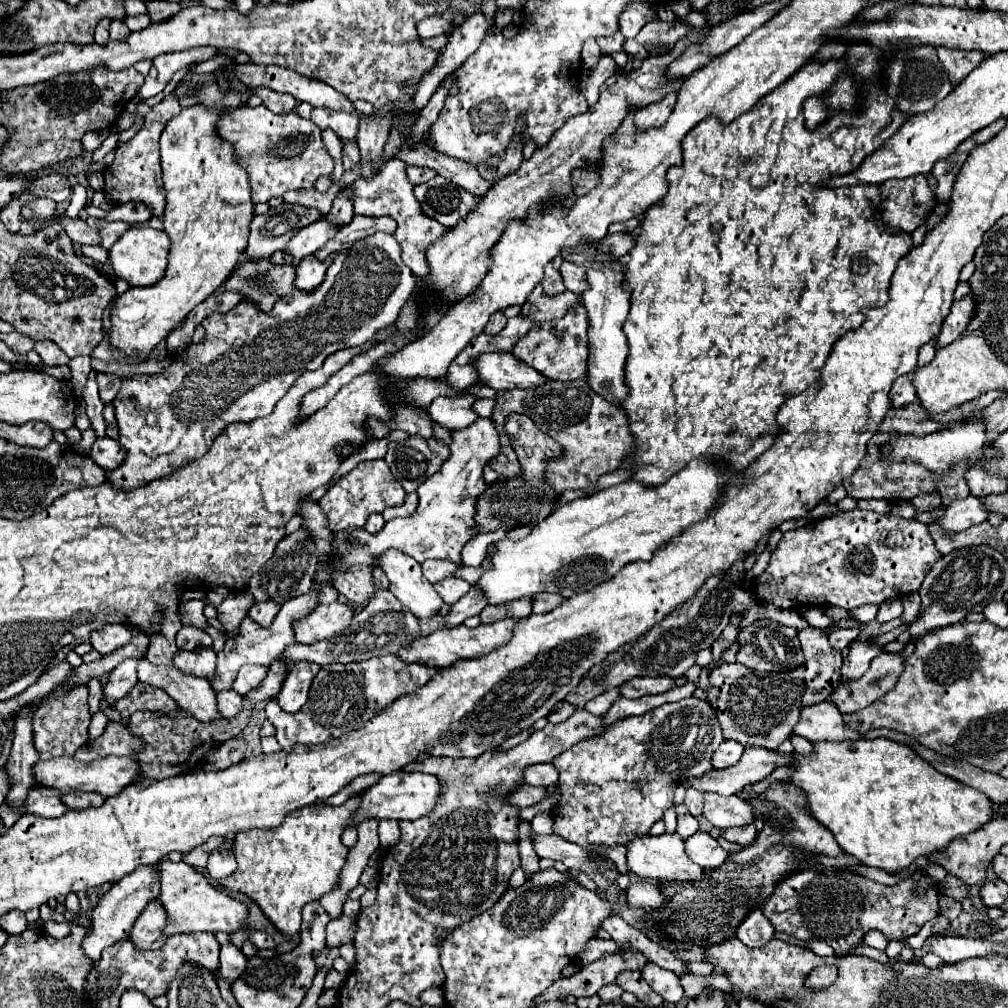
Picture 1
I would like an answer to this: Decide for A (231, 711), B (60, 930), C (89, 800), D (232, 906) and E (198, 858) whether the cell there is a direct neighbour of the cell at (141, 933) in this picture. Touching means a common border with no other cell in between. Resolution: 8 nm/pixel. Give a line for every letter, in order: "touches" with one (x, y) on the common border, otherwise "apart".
A: apart
B: apart
C: apart
D: touches (165, 916)
E: apart

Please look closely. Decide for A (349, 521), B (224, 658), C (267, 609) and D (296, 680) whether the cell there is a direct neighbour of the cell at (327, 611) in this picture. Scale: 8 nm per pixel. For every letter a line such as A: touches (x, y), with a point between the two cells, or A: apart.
A: apart
B: touches (301, 619)
C: apart
D: apart

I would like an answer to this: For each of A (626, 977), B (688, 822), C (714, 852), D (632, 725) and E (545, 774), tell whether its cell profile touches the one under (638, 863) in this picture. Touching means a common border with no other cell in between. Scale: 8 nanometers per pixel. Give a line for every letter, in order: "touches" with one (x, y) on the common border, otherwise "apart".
A: apart
B: touches (679, 836)
C: touches (690, 858)
D: touches (637, 835)
E: apart

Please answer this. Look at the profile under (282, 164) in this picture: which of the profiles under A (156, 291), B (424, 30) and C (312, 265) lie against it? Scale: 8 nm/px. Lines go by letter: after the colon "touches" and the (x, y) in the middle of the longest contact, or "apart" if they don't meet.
A: touches (234, 158)
B: apart
C: apart

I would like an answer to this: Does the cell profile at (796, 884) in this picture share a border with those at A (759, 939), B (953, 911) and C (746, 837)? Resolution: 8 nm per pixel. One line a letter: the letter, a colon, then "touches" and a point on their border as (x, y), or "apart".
A: touches (767, 919)
B: touches (938, 903)
C: apart

